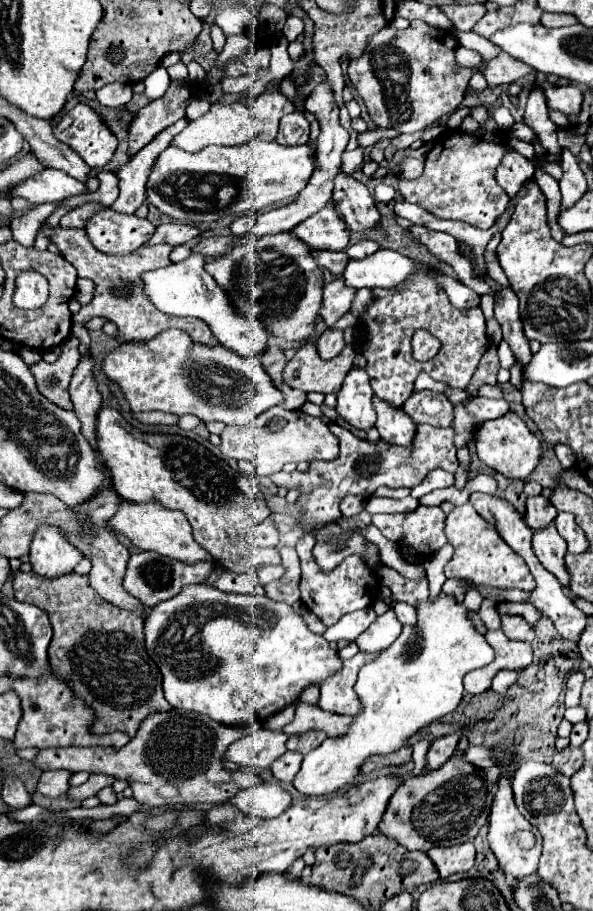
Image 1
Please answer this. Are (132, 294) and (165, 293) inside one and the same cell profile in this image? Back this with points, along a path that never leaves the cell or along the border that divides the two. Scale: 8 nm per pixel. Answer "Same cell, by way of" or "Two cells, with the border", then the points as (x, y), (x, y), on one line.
Two cells, with the border (171, 263), (163, 268), (151, 269), (140, 276), (143, 293), (160, 312), (170, 316), (194, 317), (203, 320), (209, 326)

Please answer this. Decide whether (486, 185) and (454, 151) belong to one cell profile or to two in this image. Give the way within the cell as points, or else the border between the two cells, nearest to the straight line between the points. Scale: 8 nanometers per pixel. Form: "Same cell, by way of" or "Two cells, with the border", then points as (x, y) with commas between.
Same cell, by way of (485, 179)

